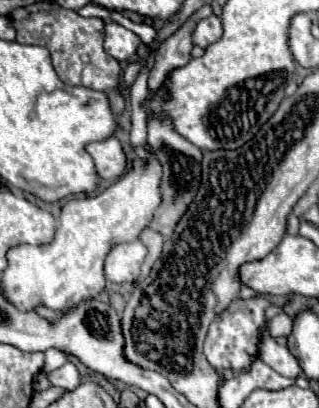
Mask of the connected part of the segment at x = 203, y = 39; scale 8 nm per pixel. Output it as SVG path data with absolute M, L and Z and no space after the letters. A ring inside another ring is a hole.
M209 16L201 20L193 32L193 42L201 48L207 48L211 42L217 42L223 36L223 26L217 16Z

